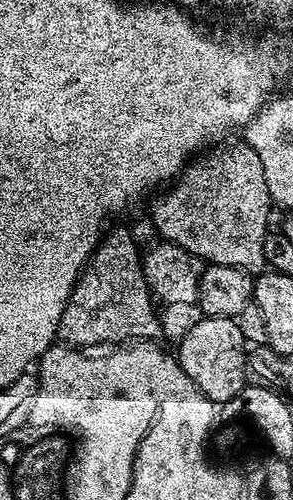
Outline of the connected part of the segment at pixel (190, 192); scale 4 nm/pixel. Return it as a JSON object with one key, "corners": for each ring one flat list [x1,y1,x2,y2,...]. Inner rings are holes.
{"corners":[[238,140,231,146,212,151,207,158,200,158,187,165,172,188,163,189,157,195,159,198,150,210,155,228,162,233,165,241,174,242,211,266,261,271,264,266,262,249,268,233,266,225,270,222,272,203,260,156,256,156,245,141]]}

